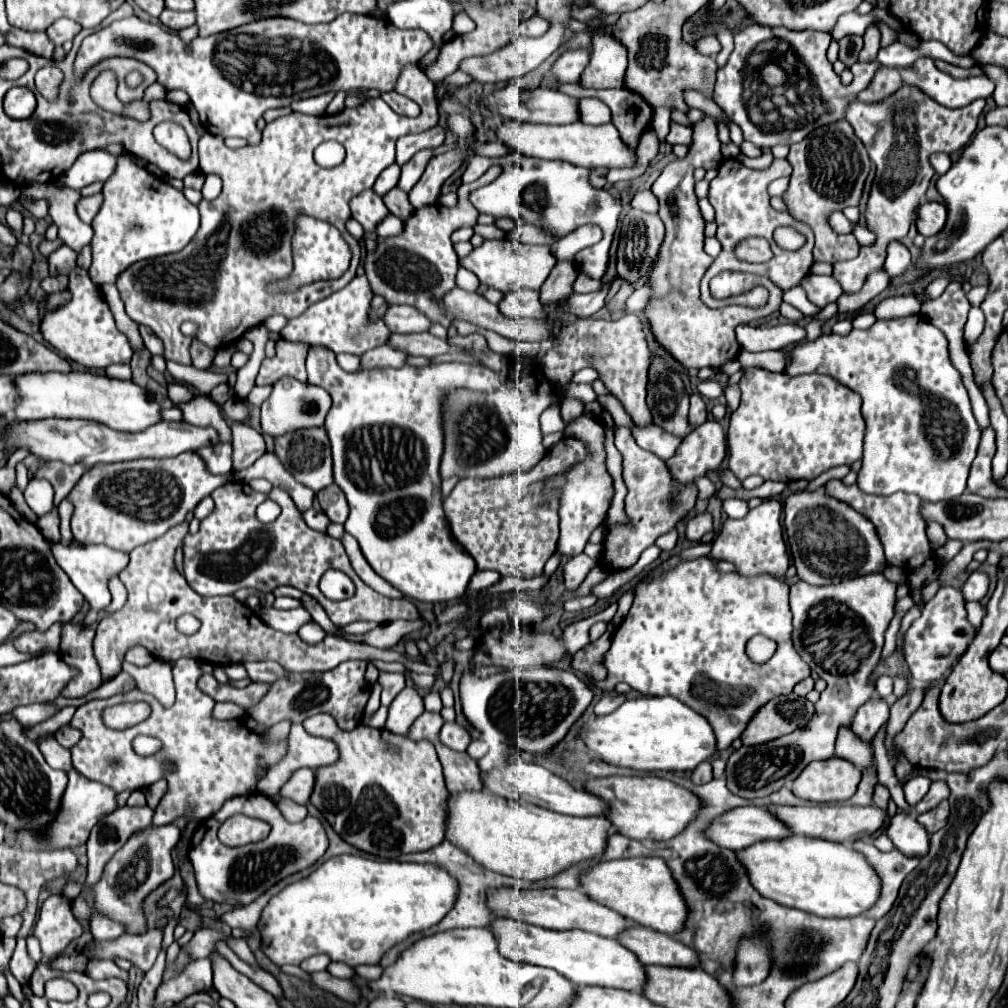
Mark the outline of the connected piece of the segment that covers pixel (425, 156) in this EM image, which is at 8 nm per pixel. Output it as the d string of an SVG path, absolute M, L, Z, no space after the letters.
M442 144L442 146L438 146L438 148L424 148L424 150L416 152L416 154L402 166L402 176L400 176L398 186L402 186L402 190L410 192L410 188L420 180L426 164L428 164L434 156L438 156L438 154L442 154L442 152L448 152L452 146L454 146L454 144Z

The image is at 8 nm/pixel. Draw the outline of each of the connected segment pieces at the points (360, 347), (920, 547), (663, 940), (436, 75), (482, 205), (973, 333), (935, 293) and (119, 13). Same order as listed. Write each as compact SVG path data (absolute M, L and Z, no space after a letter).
M352 280L342 290L330 294L330 298L324 298L312 304L304 314L300 314L300 320L296 318L290 320L290 324L280 334L286 340L306 342L310 346L326 346L334 350L336 354L348 352L348 354L360 356L376 346L382 346L390 334L390 330L382 324L382 320L376 320L376 322L368 320L370 300L372 300L372 292L368 286L368 280Z
M830 480L826 484L826 496L852 506L856 512L864 514L874 524L874 528L882 540L888 564L905 567L912 571L914 568L922 566L930 556L934 556L934 550L930 548L930 542L926 538L926 524L918 516L918 508L922 504L918 496L910 496L910 494L902 494L902 492L892 494L892 496L870 496L870 494L858 492L856 484L844 486L840 480Z
M636 926L622 930L616 940L636 954L642 964L660 964L660 966L698 966L694 964L694 950L686 948L674 936Z
M470 4L466 12L472 16L472 20L476 20L476 30L468 32L468 34L454 36L450 42L444 42L436 64L426 70L426 76L432 82L440 82L442 78L446 78L452 72L456 72L460 60L464 60L466 56L486 56L486 54L490 54L490 52L506 46L512 38L518 36L518 24L520 24L520 20L528 20L532 16L532 8L528 4L508 4L508 6L494 8L494 10L484 10L484 8L478 8L478 6Z
M508 152L500 158L484 158L484 156L470 158L466 172L462 174L462 182L474 182L492 164L500 164L502 174L494 182L470 192L468 200L474 204L474 208L480 214L490 214L494 218L512 218L514 222L520 224L538 226L554 238L564 238L566 234L574 232L584 224L598 224L604 232L600 244L580 250L574 258L574 266L578 272L602 278L608 264L608 250L618 226L618 216L622 212L622 202L604 188L594 188L588 182L588 170L582 166L574 166L562 160L526 158L520 156L518 152Z
M972 308L964 328L964 340L968 346L972 346L974 340L978 340L978 336L982 334L982 328L984 328L984 312L980 308Z
M940 276L940 278L932 280L932 282L926 286L926 292L924 292L926 300L934 300L934 298L938 298L938 296L946 290L948 282L950 282L950 280L948 280L948 278L944 278L944 276Z
M126 2L126 4L122 4L116 12L112 12L100 26L108 26L110 22L114 22L114 20L118 20L118 18L128 18L128 16L132 16L134 14L134 10L132 10L132 6Z

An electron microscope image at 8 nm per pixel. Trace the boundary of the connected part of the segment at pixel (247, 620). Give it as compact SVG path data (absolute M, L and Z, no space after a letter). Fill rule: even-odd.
M182 522L172 528L172 536L160 536L130 552L130 562L120 572L120 580L128 590L128 600L118 612L102 618L94 638L94 654L106 680L120 672L122 658L126 650L134 644L146 646L154 658L166 662L184 656L200 658L218 666L252 660L274 660L288 672L326 672L330 668L336 668L340 662L354 658L366 662L374 658L386 662L400 658L392 650L378 650L366 644L352 644L338 636L326 636L318 644L306 644L296 634L284 634L270 628L258 618L254 610L250 612L246 604L234 600L232 596L204 598L196 594L174 566L176 548L182 544L186 532L188 522ZM182 614L192 614L202 622L196 634L186 636L176 630L176 618Z

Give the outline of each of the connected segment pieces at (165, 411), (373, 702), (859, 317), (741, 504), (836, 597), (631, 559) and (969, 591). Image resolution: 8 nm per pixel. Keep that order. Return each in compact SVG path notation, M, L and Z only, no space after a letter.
M162 399L158 401L161 404L161 416L166 421L182 421L182 412L176 407L168 407L167 400Z
M376 682L374 686L370 686L370 698L368 698L368 704L366 704L366 708L364 708L364 718L368 718L368 716L372 716L376 710L378 710L378 706L380 706L380 684Z
M860 312L854 317L852 324L853 324L853 328L868 329L876 321L877 318L873 312Z
M728 498L724 500L724 512L728 518L744 518L748 514L748 504L738 498Z
M866 574L866 576L858 576L858 578L844 580L840 584L830 584L830 586L812 586L802 580L798 580L790 586L790 606L792 606L792 614L794 614L794 620L792 620L794 630L790 636L792 644L794 644L796 652L800 654L800 658L804 662L808 662L808 666L820 678L824 678L828 686L820 694L820 700L814 704L814 714L804 728L798 728L798 730L794 730L786 736L780 736L776 740L770 740L766 744L742 746L736 752L732 752L728 766L726 766L726 782L728 782L730 792L734 792L736 796L742 796L742 798L768 796L782 786L790 788L790 784L798 778L802 768L808 766L812 760L826 760L826 758L834 756L834 744L838 738L838 730L848 728L852 724L856 710L864 702L868 702L876 692L872 674L880 660L880 652L884 646L884 632L886 632L890 620L894 618L896 588L898 588L898 584L886 580L884 574Z
M628 428L616 430L614 444L622 454L622 476L628 488L628 494L624 498L624 512L628 516L628 526L616 524L606 530L602 542L604 552L600 556L600 566L612 572L632 568L638 562L642 550L654 544L658 536L674 528L688 512L694 509L698 498L696 484L678 484L670 474L666 460L660 460L656 454L642 450L632 438Z
M972 572L970 578L966 580L966 584L960 588L964 598L966 600L984 600L988 596L988 590L990 590L990 584L988 584L988 576L982 574L982 572Z

